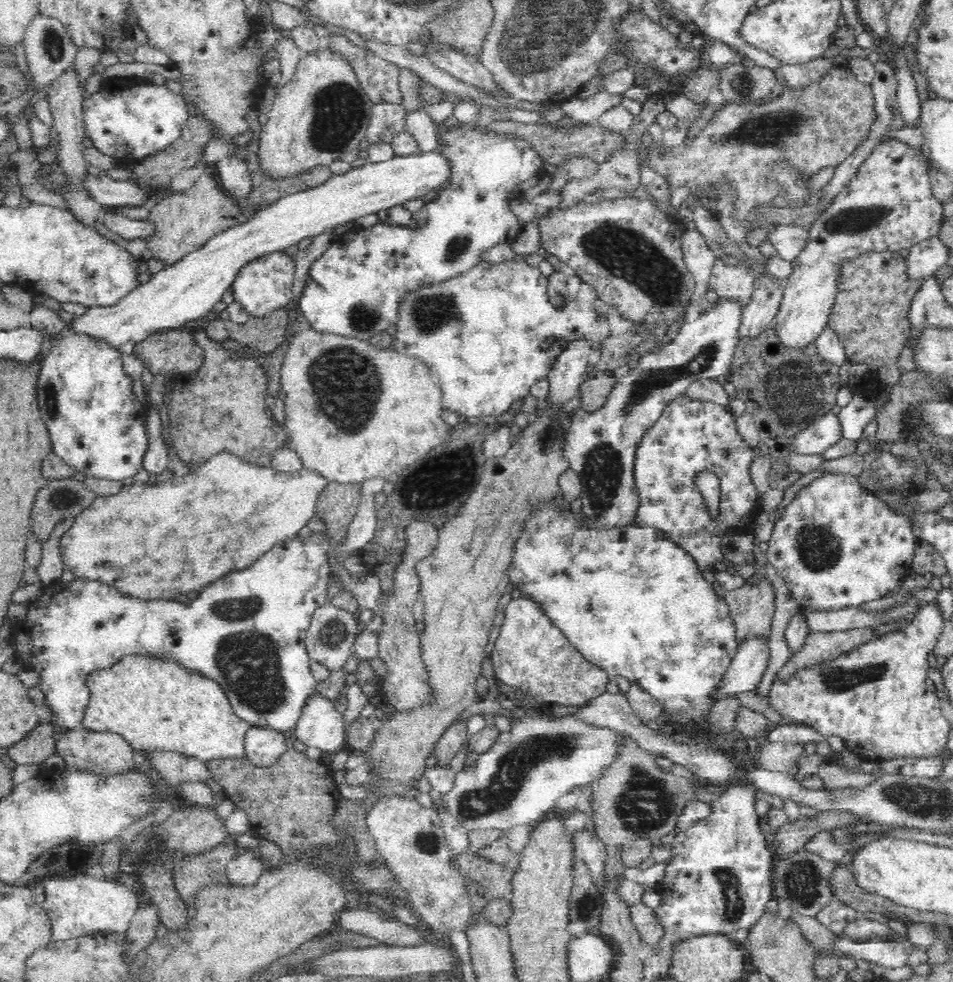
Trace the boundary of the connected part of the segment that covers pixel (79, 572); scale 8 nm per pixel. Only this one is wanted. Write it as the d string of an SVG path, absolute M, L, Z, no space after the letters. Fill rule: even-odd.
M222 452L222 454L216 454L210 460L206 460L206 464L202 464L196 472L190 472L186 476L176 476L176 478L172 478L172 482L170 480L168 482L158 481L156 485L152 486L148 485L147 482L136 481L130 488L121 488L117 493L97 496L80 514L75 516L74 524L60 536L58 546L62 564L71 570L74 576L80 576L86 580L96 580L96 582L111 586L130 598L153 601L158 599L186 600L190 592L199 593L208 584L212 584L214 580L222 578L224 574L252 566L253 562L256 562L265 552L272 550L273 546L298 535L300 529L306 527L310 519L314 518L318 497L322 489L328 486L328 483L329 480L323 474L310 468L303 467L294 473L284 472L274 467L270 468L270 466L252 466L248 462L242 462L234 454Z

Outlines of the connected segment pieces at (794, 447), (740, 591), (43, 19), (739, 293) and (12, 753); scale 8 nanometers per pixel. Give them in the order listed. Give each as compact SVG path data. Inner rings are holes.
M834 412L822 414L818 420L809 422L804 429L793 433L787 440L792 453L819 455L841 439L839 416Z
M757 572L752 577L748 577L741 587L725 591L722 597L726 599L735 621L735 634L739 644L742 644L748 636L770 636L776 596L774 586L767 575Z
M40 12L36 13L28 23L22 42L33 82L36 82L38 86L48 86L55 78L58 78L68 66L73 64L79 49L60 19Z
M716 258L709 286L732 304L750 304L755 288L755 277L743 266L729 266L726 259Z
M39 720L37 725L16 742L14 746L7 748L8 756L16 764L44 764L54 752L55 739L52 734L56 732L54 723Z

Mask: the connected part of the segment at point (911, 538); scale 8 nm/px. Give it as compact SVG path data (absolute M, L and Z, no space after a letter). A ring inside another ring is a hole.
M825 473L798 490L794 500L784 506L764 550L776 574L788 586L791 597L805 612L812 613L844 607L861 608L865 602L884 598L906 574L913 574L916 536L909 520L894 513L885 501L862 487L854 474Z

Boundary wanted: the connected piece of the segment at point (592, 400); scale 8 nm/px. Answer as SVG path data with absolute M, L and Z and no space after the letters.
M608 372L592 373L579 388L578 405L588 413L597 412L608 400L616 381L617 379Z

